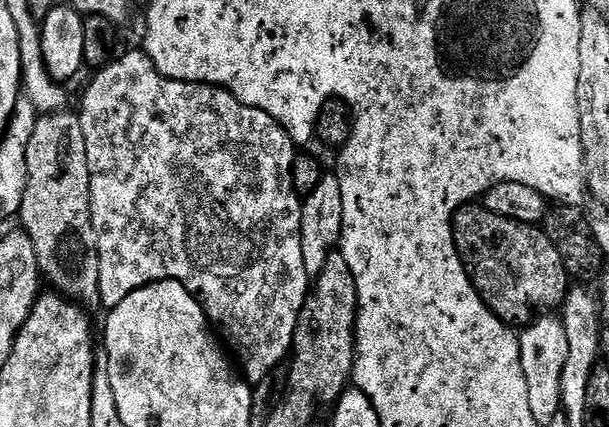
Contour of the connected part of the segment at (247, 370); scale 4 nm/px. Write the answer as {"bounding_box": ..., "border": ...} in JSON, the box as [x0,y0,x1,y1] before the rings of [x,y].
{"bounding_box":[79,50,311,385],"border":[[[144,50],[129,51],[122,59],[121,56],[114,58],[112,63],[100,68],[94,75],[97,76],[90,81],[81,99],[79,122],[89,170],[89,222],[95,240],[100,306],[112,309],[119,305],[119,301],[123,301],[123,297],[148,283],[162,283],[165,279],[179,281],[179,285],[183,285],[183,289],[187,289],[187,293],[199,301],[212,330],[220,336],[232,358],[239,364],[245,382],[254,385],[263,381],[278,370],[276,367],[280,363],[282,366],[286,362],[293,346],[297,318],[311,286],[311,276],[305,268],[301,244],[301,199],[289,184],[293,178],[295,144],[267,113],[241,104],[231,92],[221,87],[210,87],[207,83],[184,83],[160,75]]]}

